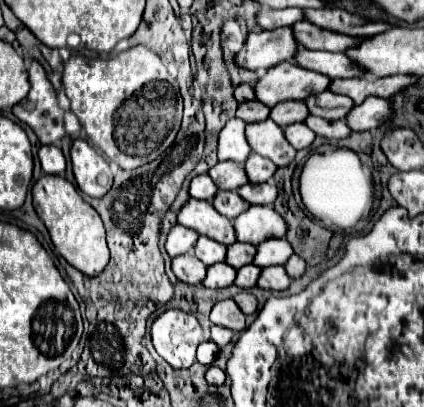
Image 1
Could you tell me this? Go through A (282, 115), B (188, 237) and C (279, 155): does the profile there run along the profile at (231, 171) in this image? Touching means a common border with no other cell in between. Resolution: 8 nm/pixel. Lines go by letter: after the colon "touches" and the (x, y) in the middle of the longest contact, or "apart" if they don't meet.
A: apart
B: apart
C: apart

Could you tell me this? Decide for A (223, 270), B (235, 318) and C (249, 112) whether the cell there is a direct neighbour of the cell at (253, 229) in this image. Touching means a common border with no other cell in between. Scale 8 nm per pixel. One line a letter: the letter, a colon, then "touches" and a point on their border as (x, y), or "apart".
A: apart
B: apart
C: apart

